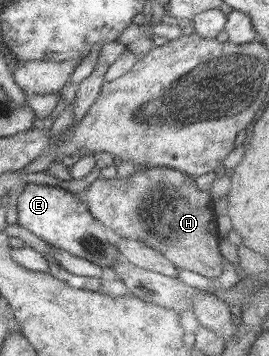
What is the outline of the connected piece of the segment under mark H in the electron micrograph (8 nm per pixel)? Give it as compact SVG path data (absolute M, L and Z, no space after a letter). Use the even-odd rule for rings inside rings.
M165 167L142 168L125 178L95 179L80 195L92 218L110 234L121 238L144 242L154 251L159 251L176 269L190 270L205 278L217 278L226 265L218 251L221 238L214 228L215 215L211 207L211 195L198 191L194 178L185 173Z

